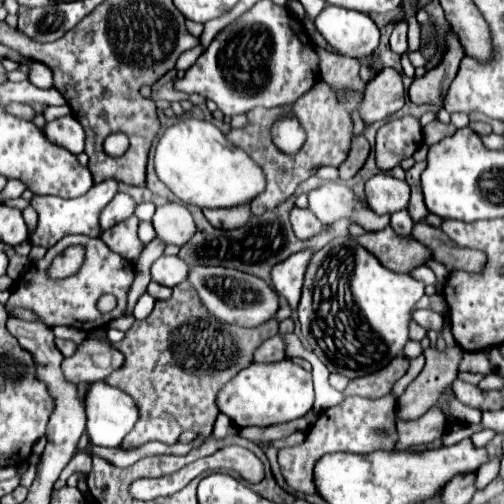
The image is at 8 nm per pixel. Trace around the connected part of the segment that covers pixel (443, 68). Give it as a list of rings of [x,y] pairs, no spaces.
[[[452,34],[448,38],[448,52],[444,56],[444,60],[440,62],[440,66],[436,66],[434,70],[426,72],[426,76],[416,78],[408,90],[410,100],[414,104],[434,104],[434,106],[442,106],[444,96],[448,92],[448,86],[452,82],[452,78],[458,72],[458,64],[464,58],[464,50],[460,50],[460,44],[456,40],[456,36]]]

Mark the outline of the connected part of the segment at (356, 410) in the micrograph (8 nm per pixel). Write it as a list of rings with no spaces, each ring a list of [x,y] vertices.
[[[390,394],[378,400],[368,400],[362,396],[348,396],[340,404],[320,414],[314,428],[310,428],[304,444],[282,448],[278,452],[278,464],[290,488],[302,494],[312,494],[316,492],[314,464],[320,456],[328,452],[370,454],[376,450],[392,450],[394,444],[396,444],[396,400]]]

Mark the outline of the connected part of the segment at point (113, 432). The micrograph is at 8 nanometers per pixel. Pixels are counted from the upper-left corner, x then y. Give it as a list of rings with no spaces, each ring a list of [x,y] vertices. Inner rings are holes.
[[[94,382],[88,390],[86,390],[86,434],[90,438],[90,444],[94,446],[108,446],[108,448],[116,448],[122,444],[124,436],[134,428],[136,420],[138,420],[138,408],[134,404],[134,400],[122,392],[116,390],[112,386],[108,386],[106,382]]]

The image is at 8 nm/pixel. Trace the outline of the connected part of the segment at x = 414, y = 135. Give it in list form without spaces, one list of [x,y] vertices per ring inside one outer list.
[[[400,116],[386,122],[376,136],[376,164],[382,172],[410,158],[422,144],[422,126],[416,116]]]

